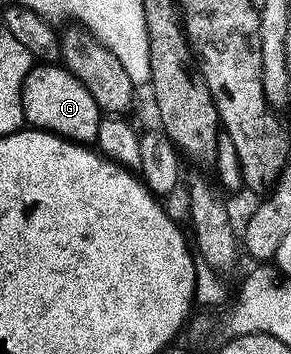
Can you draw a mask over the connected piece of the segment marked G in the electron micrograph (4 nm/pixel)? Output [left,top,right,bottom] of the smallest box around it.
[23,63,101,142]

